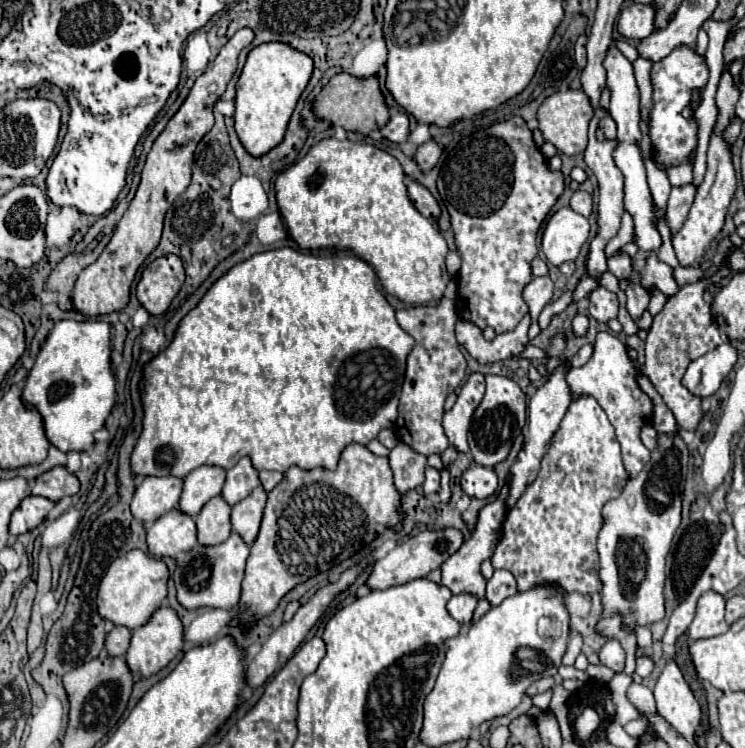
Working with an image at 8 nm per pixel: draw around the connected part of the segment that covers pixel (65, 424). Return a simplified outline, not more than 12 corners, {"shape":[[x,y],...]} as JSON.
{"shape":[[60,320],[22,400],[62,452],[116,402],[110,324]]}

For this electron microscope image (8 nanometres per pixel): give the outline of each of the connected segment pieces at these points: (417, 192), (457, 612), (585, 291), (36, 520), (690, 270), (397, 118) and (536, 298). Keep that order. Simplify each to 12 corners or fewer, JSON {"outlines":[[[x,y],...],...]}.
{"outlines":[[[406,178],[416,210],[432,224],[440,218],[440,206],[430,190]],[[458,594],[450,598],[448,612],[460,624],[470,624],[478,599]],[[583,278],[573,291],[573,302],[587,297],[599,283]],[[26,496],[14,510],[10,534],[20,536],[40,526],[54,502]],[[678,266],[674,278],[678,286],[698,282],[704,276],[702,268]],[[392,108],[390,122],[382,128],[390,142],[406,142],[410,120]],[[550,276],[532,278],[524,288],[530,308],[530,340],[540,334],[538,316],[552,300]]]}

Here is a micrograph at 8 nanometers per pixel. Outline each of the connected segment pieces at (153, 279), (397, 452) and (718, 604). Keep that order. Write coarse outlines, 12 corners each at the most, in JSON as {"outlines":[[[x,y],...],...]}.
{"outlines":[[[174,254],[142,272],[136,296],[152,316],[168,310],[184,284]],[[404,442],[390,450],[394,486],[400,494],[424,482],[426,456]],[[706,592],[698,600],[688,638],[724,634],[724,598]]]}

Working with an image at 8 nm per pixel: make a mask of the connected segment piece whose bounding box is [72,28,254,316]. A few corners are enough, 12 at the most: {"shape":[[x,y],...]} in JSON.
{"shape":[[238,30],[156,138],[110,244],[76,280],[86,316],[126,308],[212,108],[254,40]]}

